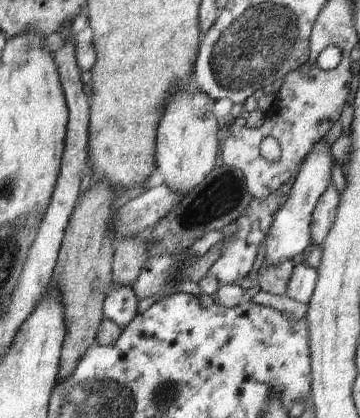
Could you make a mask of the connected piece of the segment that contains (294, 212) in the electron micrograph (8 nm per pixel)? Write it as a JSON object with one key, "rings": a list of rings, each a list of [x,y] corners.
{"rings":[[[319,140],[300,165],[299,173],[295,177],[295,183],[293,183],[293,187],[289,191],[287,202],[274,215],[272,226],[266,237],[267,253],[265,253],[263,265],[279,265],[279,263],[289,261],[296,255],[303,253],[305,248],[312,244],[311,231],[309,231],[311,217],[317,206],[317,201],[327,191],[332,179],[331,167],[333,167],[333,162],[330,147],[330,145],[325,145]]]}

